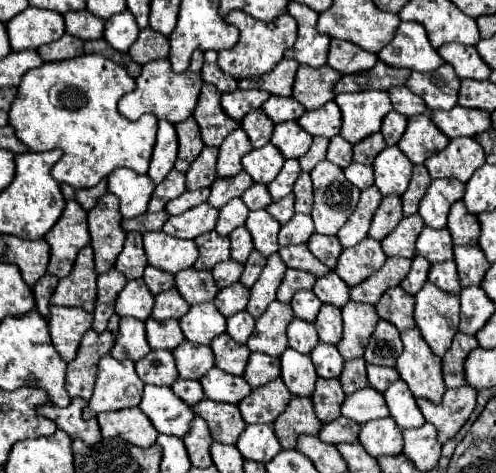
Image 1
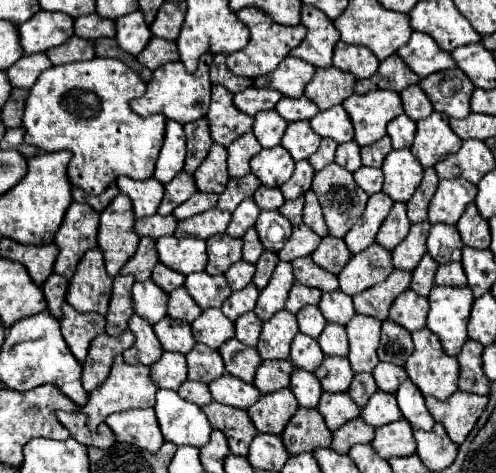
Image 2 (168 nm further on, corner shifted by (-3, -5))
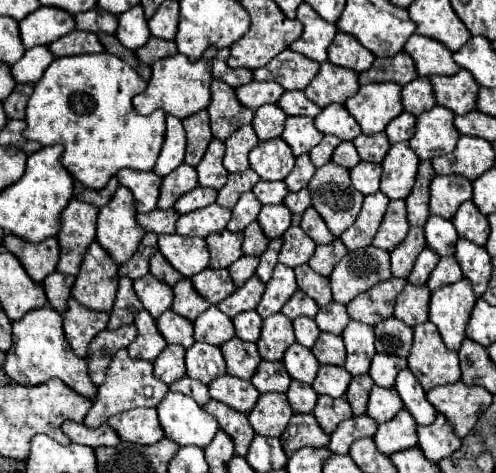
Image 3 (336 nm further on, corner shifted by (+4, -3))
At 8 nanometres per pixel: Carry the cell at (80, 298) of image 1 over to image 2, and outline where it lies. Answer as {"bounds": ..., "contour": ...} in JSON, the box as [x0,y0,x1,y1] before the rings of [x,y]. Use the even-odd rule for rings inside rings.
{"bounds":[65,248,113,314],"contour":[[[93,248],[81,258],[75,276],[69,280],[65,300],[79,312],[105,314],[111,296],[111,280],[113,278],[105,272],[101,250]]]}

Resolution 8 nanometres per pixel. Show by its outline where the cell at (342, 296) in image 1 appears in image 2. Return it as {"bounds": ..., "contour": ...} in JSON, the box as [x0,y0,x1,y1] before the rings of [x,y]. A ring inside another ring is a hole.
{"bounds":[319,290,355,324],"contour":[[[341,290],[323,292],[319,308],[327,322],[337,322],[337,324],[347,324],[351,320],[351,316],[355,314],[351,296],[343,294]]]}

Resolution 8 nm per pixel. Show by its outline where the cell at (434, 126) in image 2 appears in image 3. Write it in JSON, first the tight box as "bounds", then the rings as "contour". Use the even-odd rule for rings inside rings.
{"bounds":[410,106,460,160],"contour":[[[434,106],[418,116],[416,134],[412,136],[410,146],[420,160],[432,160],[452,152],[458,138],[460,132],[454,126],[454,112],[444,106]]]}

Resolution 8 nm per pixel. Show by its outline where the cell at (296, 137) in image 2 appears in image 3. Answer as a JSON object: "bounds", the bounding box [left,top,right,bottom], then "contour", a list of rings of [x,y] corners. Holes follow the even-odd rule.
{"bounds":[282,116,322,156],"contour":[[[288,116],[282,140],[292,148],[294,156],[310,152],[322,140],[322,132],[314,126],[314,120],[308,116]]]}

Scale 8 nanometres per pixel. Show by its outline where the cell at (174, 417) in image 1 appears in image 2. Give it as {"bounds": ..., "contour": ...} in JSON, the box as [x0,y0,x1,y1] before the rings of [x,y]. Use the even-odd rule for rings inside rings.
{"bounds":[155,390,213,448],"contour":[[[175,390],[157,392],[155,414],[163,438],[177,446],[189,444],[201,448],[207,444],[213,430],[201,408],[193,402],[183,400]]]}

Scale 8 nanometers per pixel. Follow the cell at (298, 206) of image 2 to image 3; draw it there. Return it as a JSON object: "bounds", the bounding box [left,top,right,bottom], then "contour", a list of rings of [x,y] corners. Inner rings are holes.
{"bounds":[284,188,312,224],"contour":[[[304,188],[304,190],[300,190],[300,192],[290,192],[290,194],[284,198],[284,204],[286,204],[286,206],[290,208],[290,212],[292,212],[292,224],[300,224],[304,210],[312,206],[308,188]]]}

